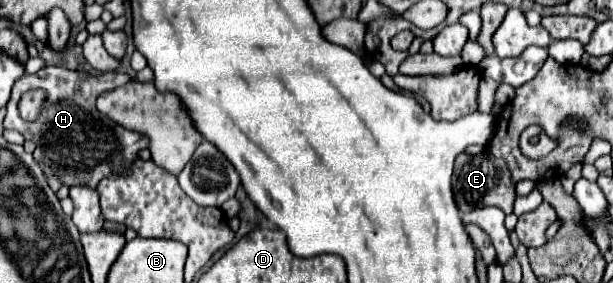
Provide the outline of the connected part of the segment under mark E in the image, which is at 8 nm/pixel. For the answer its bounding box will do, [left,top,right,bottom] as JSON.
[452,153,516,215]

